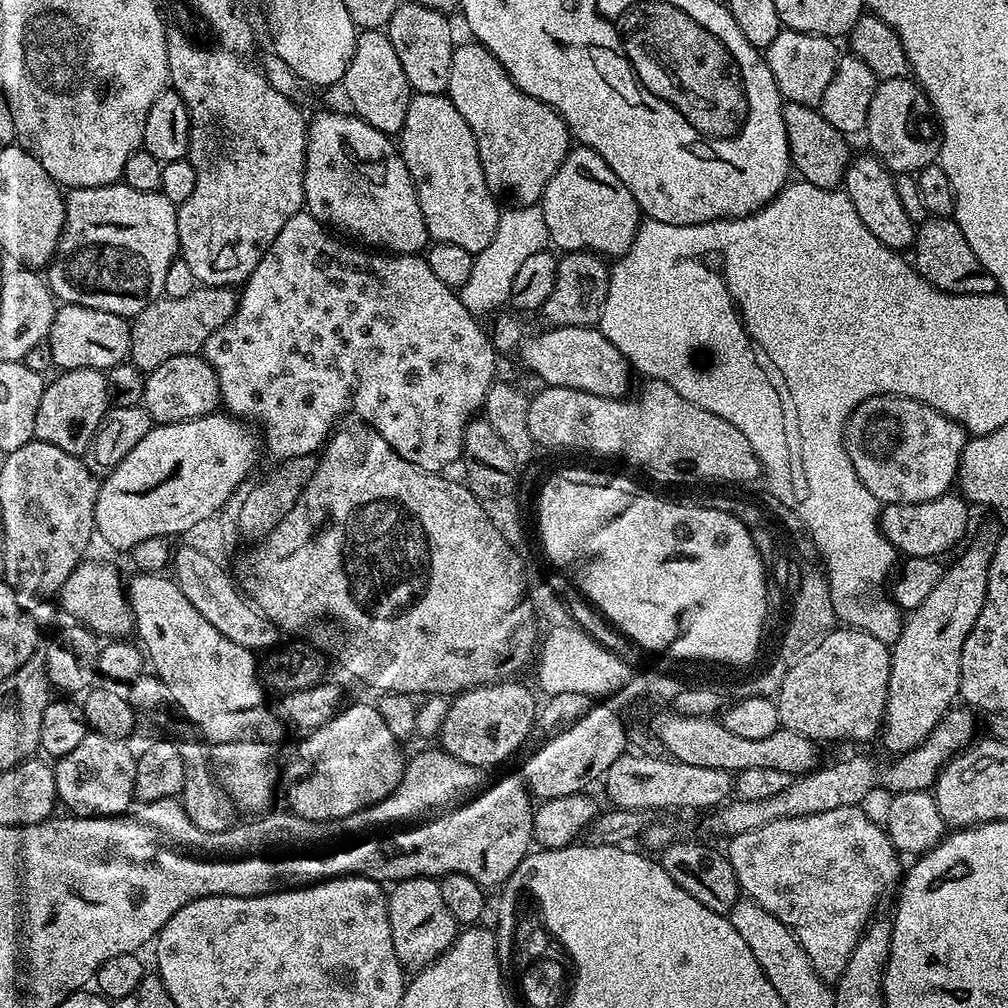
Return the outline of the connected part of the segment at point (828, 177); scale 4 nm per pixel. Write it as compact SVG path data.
M785 103L782 122L786 122L788 153L792 159L792 168L800 171L799 179L814 186L839 189L843 185L850 159L849 137L834 130L834 126L830 126L830 122L826 122L826 118L822 118L822 114L816 108L807 108L801 104Z

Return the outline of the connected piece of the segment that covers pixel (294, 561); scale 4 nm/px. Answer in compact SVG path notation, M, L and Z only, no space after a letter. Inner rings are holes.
M352 422L349 428L337 427L329 435L319 453L316 469L308 485L282 522L272 525L263 537L264 548L256 552L248 568L248 588L252 591L251 603L266 620L272 620L281 633L293 632L293 637L307 638L325 656L336 660L356 680L377 693L400 692L413 698L447 696L455 698L470 688L495 684L498 678L512 678L534 660L538 648L536 624L532 602L529 599L530 584L524 581L524 564L515 547L495 528L488 517L488 509L482 501L459 479L447 480L447 475L427 472L414 462L406 462L382 438L382 434L360 422Z

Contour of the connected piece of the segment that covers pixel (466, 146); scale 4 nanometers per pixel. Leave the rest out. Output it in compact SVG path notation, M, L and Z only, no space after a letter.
M444 94L413 95L404 129L398 134L400 156L416 183L422 218L433 241L462 246L470 253L490 246L502 208L486 182L478 146L466 118Z

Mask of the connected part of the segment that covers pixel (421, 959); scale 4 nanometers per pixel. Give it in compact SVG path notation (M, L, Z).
M415 876L409 880L401 880L391 889L388 898L390 914L390 934L394 938L394 950L398 954L400 964L406 970L421 970L434 963L456 941L458 925L454 914L442 902L442 890L439 883L431 876Z

